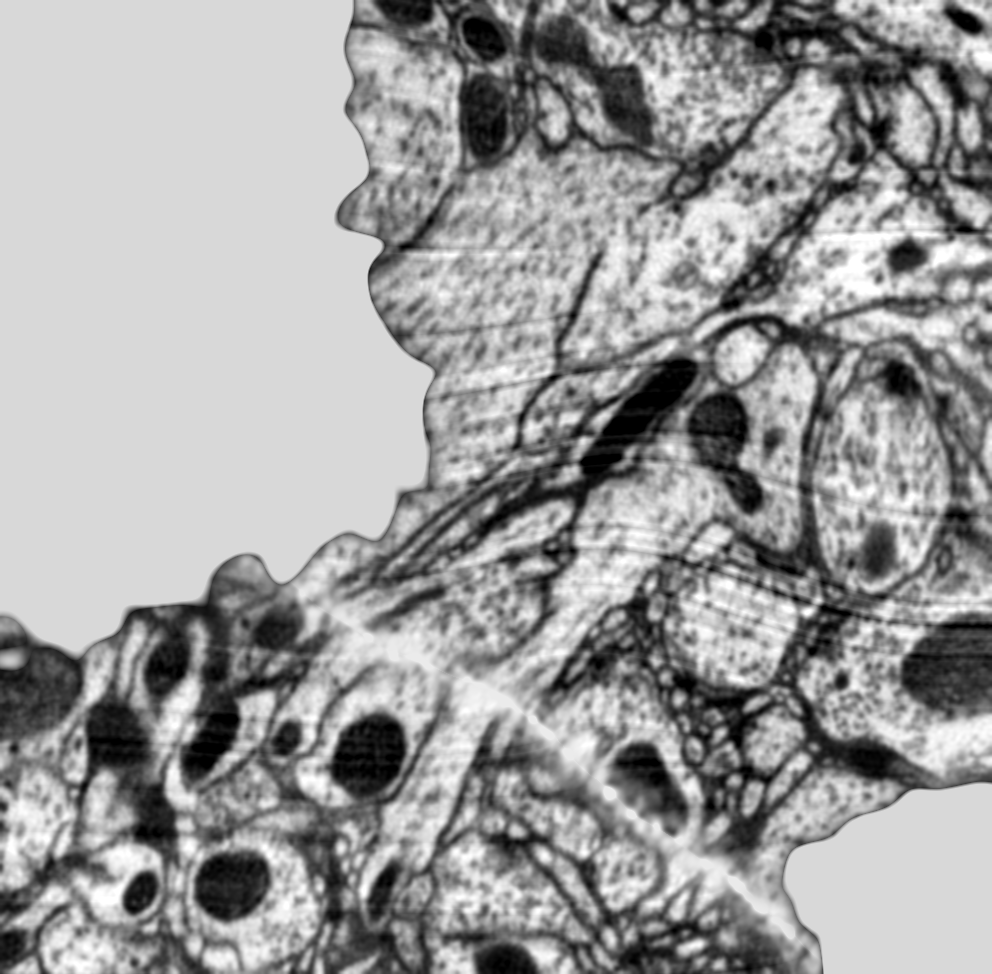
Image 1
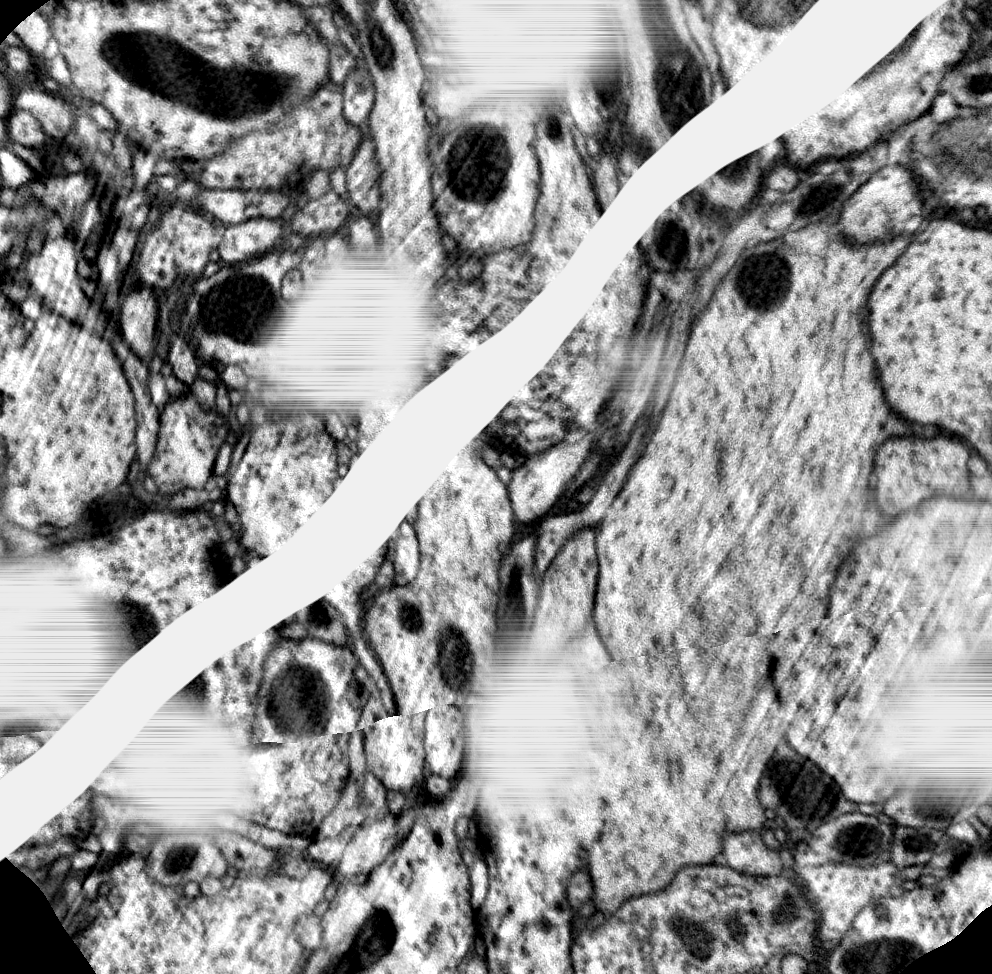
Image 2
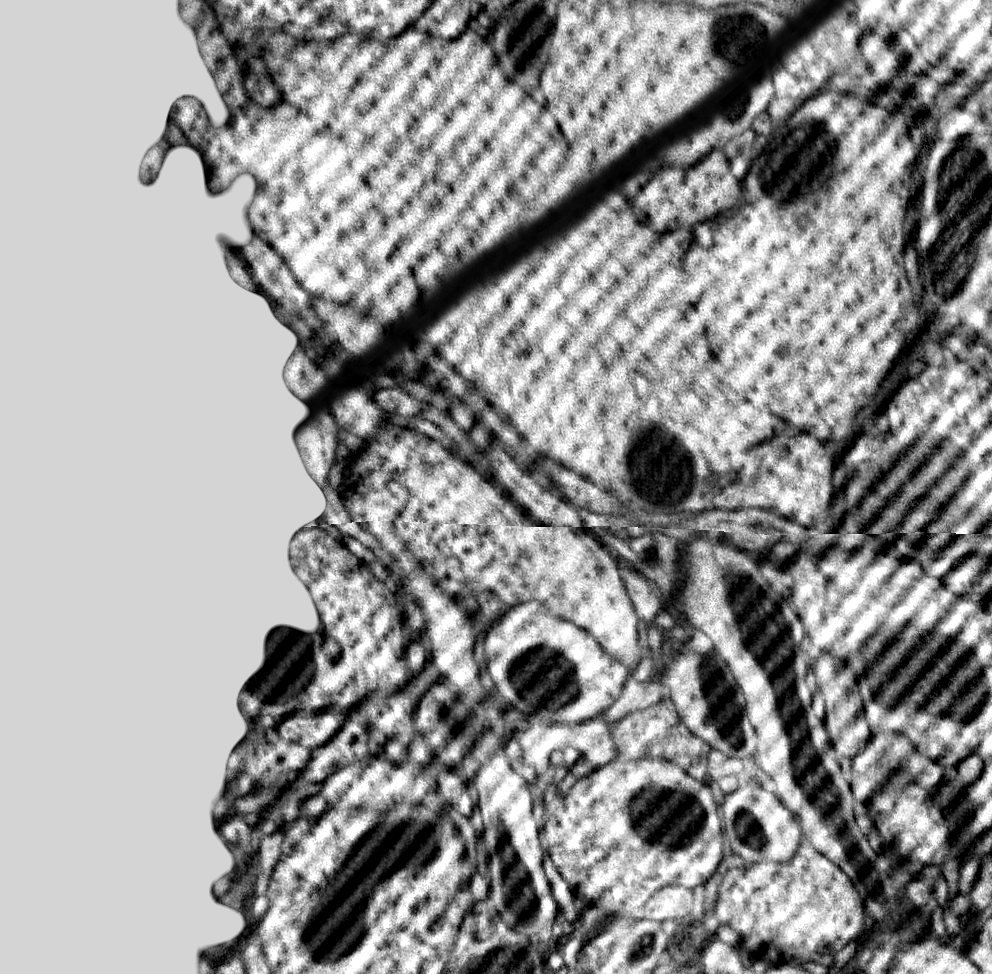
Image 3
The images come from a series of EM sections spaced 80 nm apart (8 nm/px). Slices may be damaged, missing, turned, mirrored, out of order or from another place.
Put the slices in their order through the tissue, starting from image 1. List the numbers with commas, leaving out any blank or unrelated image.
1, 2, 3

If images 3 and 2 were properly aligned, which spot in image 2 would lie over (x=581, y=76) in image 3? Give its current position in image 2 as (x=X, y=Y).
(x=833, y=734)

